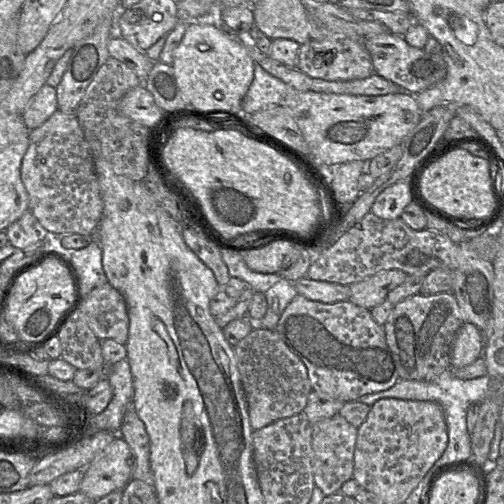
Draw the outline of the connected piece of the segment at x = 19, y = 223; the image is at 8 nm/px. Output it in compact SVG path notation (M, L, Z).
M26 211L18 220L6 228L5 233L13 247L25 249L45 240L48 232L31 211Z

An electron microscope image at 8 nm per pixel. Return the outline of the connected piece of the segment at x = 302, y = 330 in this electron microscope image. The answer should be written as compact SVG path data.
M297 294L281 315L275 331L306 366L312 390L324 398L357 401L364 395L388 390L399 380L398 366L387 344L384 326L373 319L370 310L349 300L322 303Z

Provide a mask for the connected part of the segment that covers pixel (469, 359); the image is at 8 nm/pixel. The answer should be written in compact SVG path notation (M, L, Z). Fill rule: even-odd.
M463 323L451 348L451 368L462 368L482 357L484 336L472 323Z

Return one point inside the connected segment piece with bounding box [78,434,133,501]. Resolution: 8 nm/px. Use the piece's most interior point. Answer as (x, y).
(111, 470)

